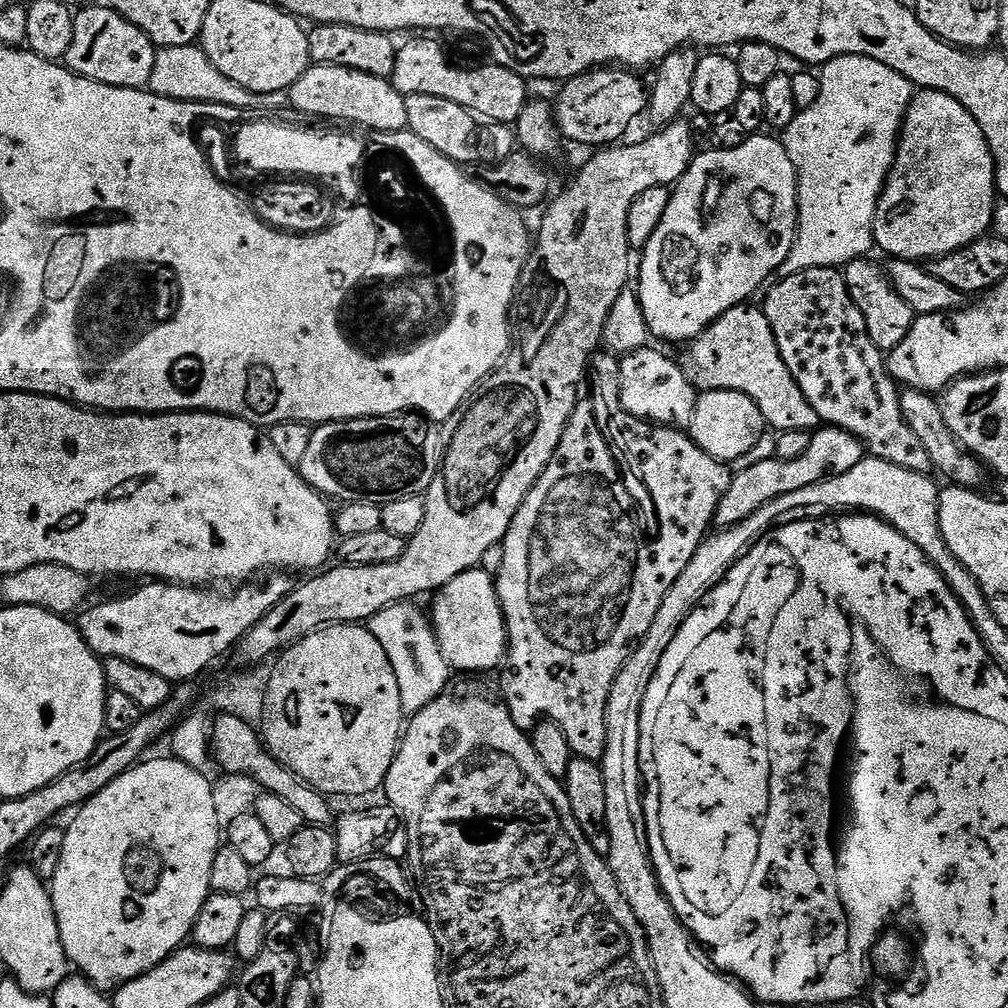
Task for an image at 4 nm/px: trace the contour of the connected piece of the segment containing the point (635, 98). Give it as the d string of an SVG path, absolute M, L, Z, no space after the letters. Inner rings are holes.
M623 66L593 68L580 76L573 76L563 85L560 97L554 100L556 125L565 141L592 146L612 146L623 141L628 127L639 116L645 115L648 106L649 89ZM621 139L621 140L620 140Z

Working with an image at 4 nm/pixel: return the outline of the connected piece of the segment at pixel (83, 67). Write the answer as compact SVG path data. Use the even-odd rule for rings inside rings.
M110 6L84 8L74 15L74 42L64 55L63 63L71 72L106 86L115 88L148 88L150 74L154 74L157 47L151 38L134 22L122 18Z

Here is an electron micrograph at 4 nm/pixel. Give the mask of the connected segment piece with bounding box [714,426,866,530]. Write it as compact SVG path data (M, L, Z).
M821 426L812 432L810 446L806 454L789 460L775 458L766 462L757 462L746 470L732 473L732 481L722 494L722 502L718 502L718 510L714 521L717 529L723 530L750 518L759 508L765 508L786 494L794 494L794 490L802 490L806 486L821 484L829 476L841 476L846 470L854 470L858 462L866 458L866 449L860 439L851 436L846 430L831 426Z

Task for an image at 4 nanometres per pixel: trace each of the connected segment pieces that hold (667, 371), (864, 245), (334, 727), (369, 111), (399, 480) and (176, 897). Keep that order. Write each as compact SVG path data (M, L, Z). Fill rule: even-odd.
M649 346L621 355L619 362L620 401L630 415L639 420L647 420L649 424L660 424L663 428L688 429L694 414L698 392L694 385L686 378L686 374L680 369L679 363L673 357L671 360L666 353L659 352L655 346Z
M839 56L831 60L829 64L823 65L819 69L818 75L820 77L820 89L814 106L799 109L794 122L790 122L790 126L783 129L782 132L784 149L786 154L790 154L790 162L794 162L794 170L796 171L796 197L798 198L800 214L796 241L786 258L786 262L782 262L779 270L781 277L798 274L802 270L814 270L815 268L843 269L844 265L850 263L851 260L867 257L868 251L873 251L872 227L876 221L876 207L880 201L884 183L888 181L888 176L892 172L892 163L896 161L896 144L900 140L900 125L904 123L904 116L908 113L908 107L912 104L914 95L914 85L906 78L902 78L902 74L898 74L898 70L890 70L890 66L882 66L882 62L874 62L874 58L869 56Z
M327 624L316 632L310 633L296 644L279 653L273 666L269 689L266 690L265 712L262 721L262 739L264 747L272 753L278 763L291 770L300 780L304 780L312 788L324 793L329 798L335 796L368 796L371 792L379 793L384 786L384 779L400 749L402 733L406 727L406 714L402 710L402 690L398 690L398 678L394 674L394 666L390 666L390 658L386 658L386 650L382 650L378 638L370 634L364 624Z
M317 64L308 67L302 78L298 78L298 82L292 84L290 104L293 109L296 107L298 111L305 112L308 116L321 116L324 120L349 120L352 126L359 126L377 134L400 134L408 127L404 95L392 85L391 79L374 78L374 74L362 74L358 70L350 70L342 66Z
M397 414L395 416L363 416L357 420L336 420L333 424L322 424L312 428L310 446L306 450L302 462L298 466L301 478L308 483L313 490L319 492L325 498L337 496L340 502L370 502L381 506L394 502L394 498L406 498L407 496L424 496L428 488L434 482L437 472L440 470L442 459L442 436L433 421L419 414Z
M175 758L167 759L145 759L135 764L133 768L126 770L118 778L114 778L110 786L98 790L94 798L80 805L78 811L71 817L73 818L72 825L67 825L64 833L62 862L58 862L58 874L54 874L54 878L50 881L52 905L56 911L56 921L64 952L75 967L76 964L80 967L77 968L79 975L86 977L101 990L115 990L120 985L146 974L151 968L162 963L167 956L172 955L191 937L192 927L196 925L198 914L212 892L210 870L214 866L214 854L222 846L222 829L214 806L213 781L211 779L208 781L203 776L205 773L199 768L191 768L186 762Z

